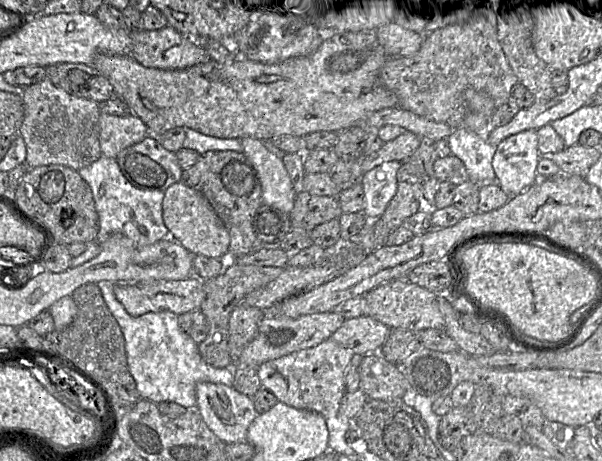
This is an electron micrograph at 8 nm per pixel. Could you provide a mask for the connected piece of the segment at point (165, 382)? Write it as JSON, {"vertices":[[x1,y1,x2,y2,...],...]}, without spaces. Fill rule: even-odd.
{"vertices":[[102,281,97,285,124,335,128,371,134,378,142,399,154,403,174,402,185,408,197,408,198,383,233,385,234,370,231,367,216,368,206,363,199,353,198,344,181,332,176,314,170,311,159,311,132,317,116,299,115,283]]}

